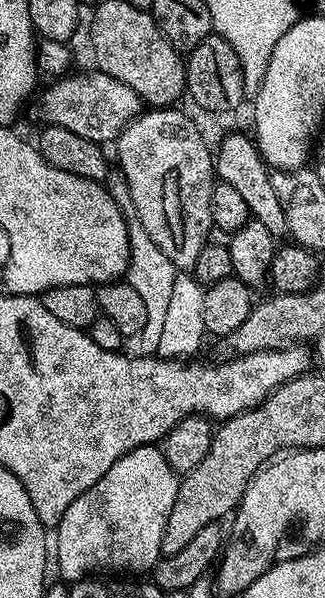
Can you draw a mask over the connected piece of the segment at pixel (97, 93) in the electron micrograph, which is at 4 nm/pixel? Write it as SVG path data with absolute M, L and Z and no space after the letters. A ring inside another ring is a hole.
M96 70L81 72L78 76L67 74L54 79L50 88L42 87L39 95L32 101L33 112L42 121L42 125L63 126L63 130L71 130L71 134L79 134L79 138L87 138L102 146L116 141L121 131L143 111L143 101L127 82L119 82L119 78L111 78L111 74L103 74Z

